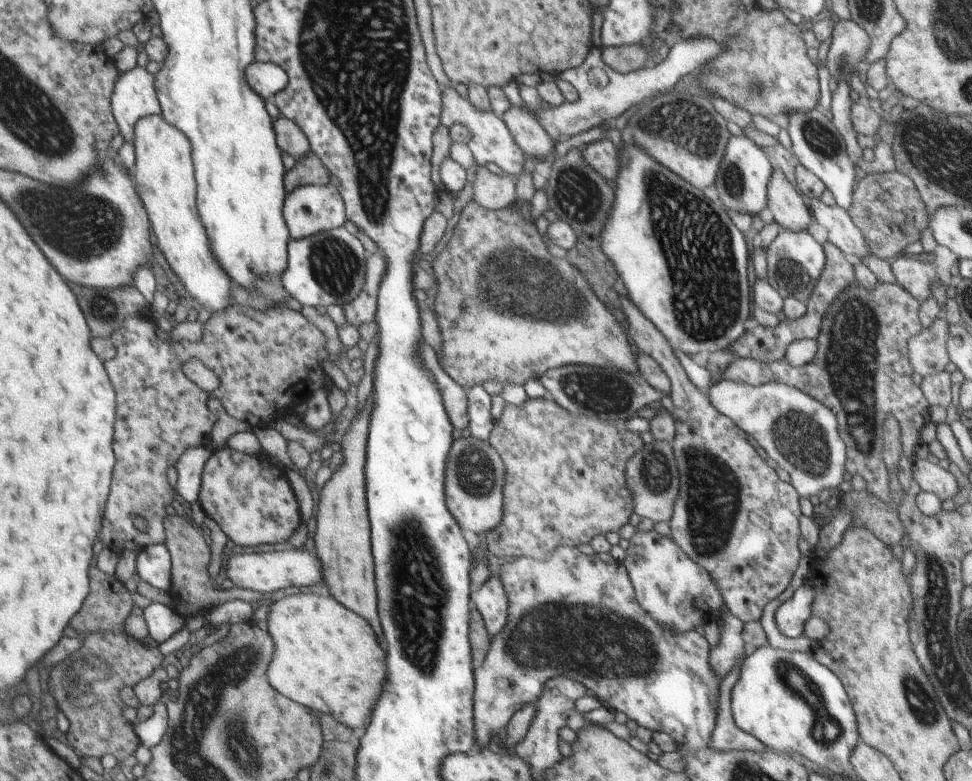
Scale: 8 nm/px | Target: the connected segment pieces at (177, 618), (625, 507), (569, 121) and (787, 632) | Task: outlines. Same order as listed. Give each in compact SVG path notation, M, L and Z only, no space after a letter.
M151 603L143 610L143 616L148 623L149 636L158 644L173 638L185 624L185 616L165 604Z
M527 398L523 404L512 406L506 404L503 406L503 412L498 420L494 422L494 428L488 437L488 442L498 452L505 468L505 484L502 486L502 518L500 527L485 532L484 539L487 544L487 552L495 557L508 556L509 558L528 557L539 561L547 560L551 557L559 546L568 548L577 547L579 544L588 544L595 536L605 535L605 532L617 533L619 528L629 522L630 515L634 513L634 502L631 500L631 491L627 490L625 471L626 463L637 453L637 450L643 448L643 442L639 433L629 432L621 421L618 424L610 422L600 422L589 417L581 417L570 414L558 406L552 399L545 398Z
M691 38L691 40L676 39L670 53L659 64L650 65L622 74L614 72L601 62L600 48L591 48L587 59L580 66L571 70L563 70L558 76L569 82L575 88L578 98L573 103L564 103L559 107L549 110L537 110L535 118L538 124L549 134L549 138L557 144L564 139L571 138L579 132L587 131L592 127L599 127L602 123L613 121L625 110L640 104L642 101L652 99L652 96L673 90L679 78L694 74L703 62L713 60L723 52L723 46L717 42L711 42L709 38Z
M803 583L791 594L789 600L781 603L775 610L774 620L777 630L787 638L802 636L805 622L811 615L813 588Z

